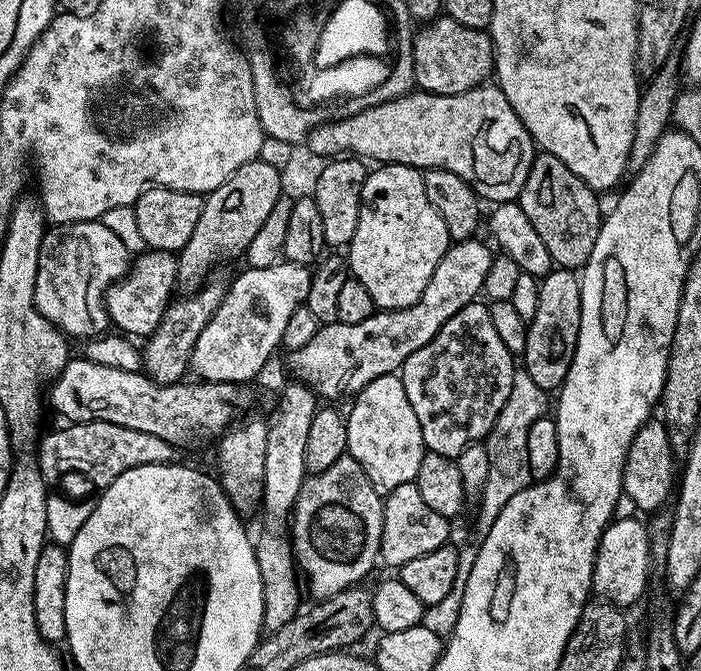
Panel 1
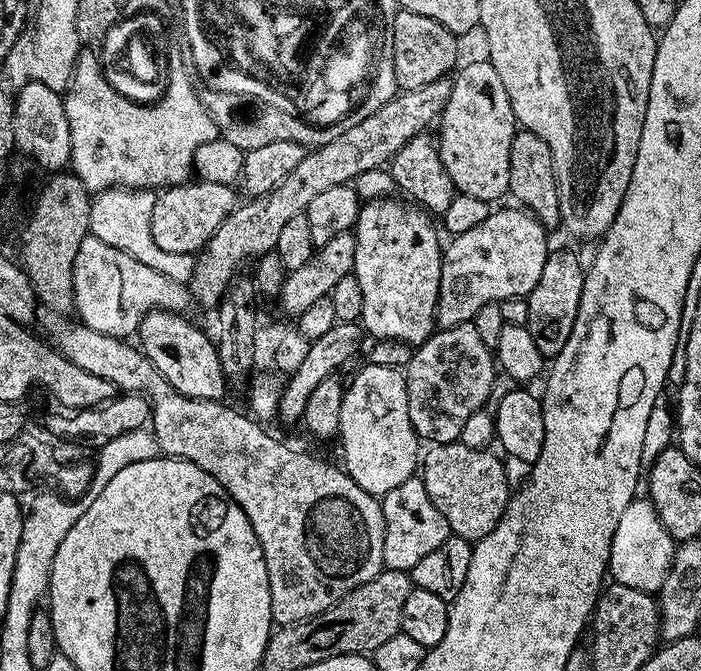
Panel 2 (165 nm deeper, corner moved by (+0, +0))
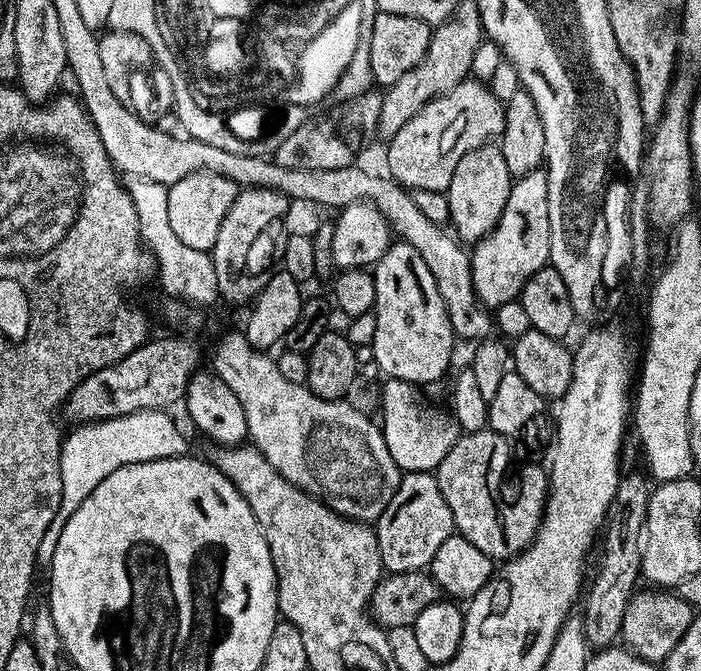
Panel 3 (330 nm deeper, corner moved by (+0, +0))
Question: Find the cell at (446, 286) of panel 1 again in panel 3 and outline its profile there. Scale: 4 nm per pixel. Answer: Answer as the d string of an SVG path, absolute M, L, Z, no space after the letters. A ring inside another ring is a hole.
M543 167L519 177L513 183L500 223L491 235L471 249L470 255L476 297L489 310L517 299L532 276L549 267L550 198L548 173Z

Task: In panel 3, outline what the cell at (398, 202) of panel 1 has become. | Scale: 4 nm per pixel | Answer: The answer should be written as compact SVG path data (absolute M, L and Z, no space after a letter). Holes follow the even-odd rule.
M403 242L388 245L386 254L371 269L376 291L376 329L371 346L374 364L387 379L401 379L417 386L432 384L444 376L448 363L452 360L452 340L454 333L450 326L450 318L446 314L446 306L442 302L442 294L438 294L438 285L434 283L434 274L430 274L426 262L422 262L422 254L414 250L414 246Z

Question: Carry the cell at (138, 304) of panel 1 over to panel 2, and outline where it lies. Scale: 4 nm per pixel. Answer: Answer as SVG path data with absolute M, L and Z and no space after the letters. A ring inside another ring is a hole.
M155 308L146 318L142 318L138 329L138 347L140 351L158 366L162 378L188 398L202 398L203 400L224 400L224 384L226 377L222 370L219 347L194 324L190 324L185 315L178 312L167 312Z

